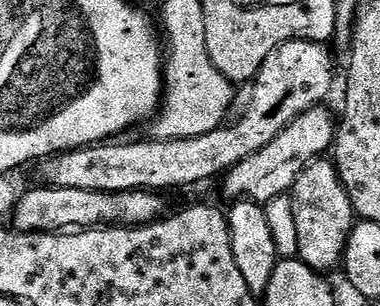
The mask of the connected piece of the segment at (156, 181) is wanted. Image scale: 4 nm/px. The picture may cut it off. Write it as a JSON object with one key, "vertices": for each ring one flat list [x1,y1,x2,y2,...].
{"vertices":[[289,41,268,59,256,74,250,89,250,102,235,125,223,124,208,131,208,135,196,135,184,139,145,139,126,141,117,145,111,139,105,143,85,145,69,149,66,153,55,153,41,166,43,186,59,189,68,187,72,191,100,191,101,193,123,193,133,189,167,191,182,189,185,185,198,185,201,181,221,178,236,163,256,155,260,147,268,147,288,123,292,123,304,111,321,106,334,85,334,61,326,45,311,41]]}

